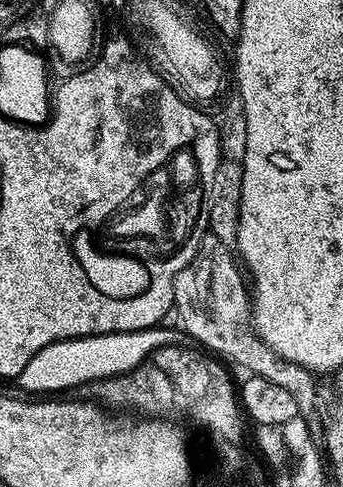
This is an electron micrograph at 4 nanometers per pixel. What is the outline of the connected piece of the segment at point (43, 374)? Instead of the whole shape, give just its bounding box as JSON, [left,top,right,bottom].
[16,326,184,395]

